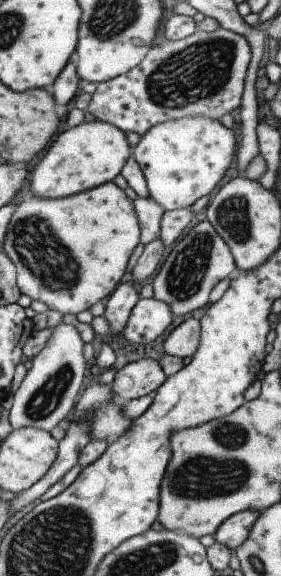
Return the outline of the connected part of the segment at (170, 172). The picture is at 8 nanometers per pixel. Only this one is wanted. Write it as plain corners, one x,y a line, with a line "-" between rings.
191,115
149,127
131,152
141,169
149,198
164,211
187,209
198,198
208,196
233,162
236,153
235,134
217,119

